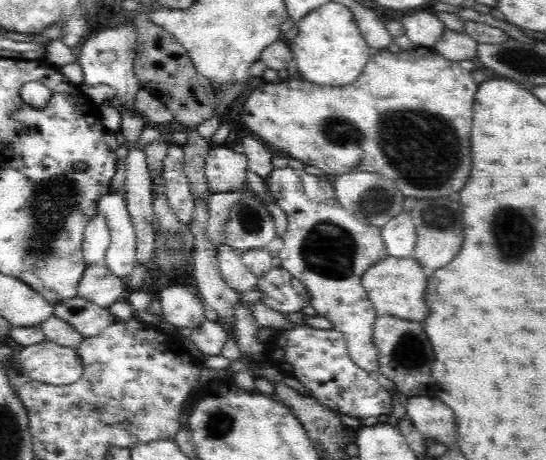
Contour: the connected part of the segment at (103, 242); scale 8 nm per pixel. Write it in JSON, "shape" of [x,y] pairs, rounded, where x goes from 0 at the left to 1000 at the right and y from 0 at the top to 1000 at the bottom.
{"shape":[[[179,461],[156,491],[150,559],[158,578],[192,567],[192,548],[201,535],[201,513],[192,472],[189,463]]]}

